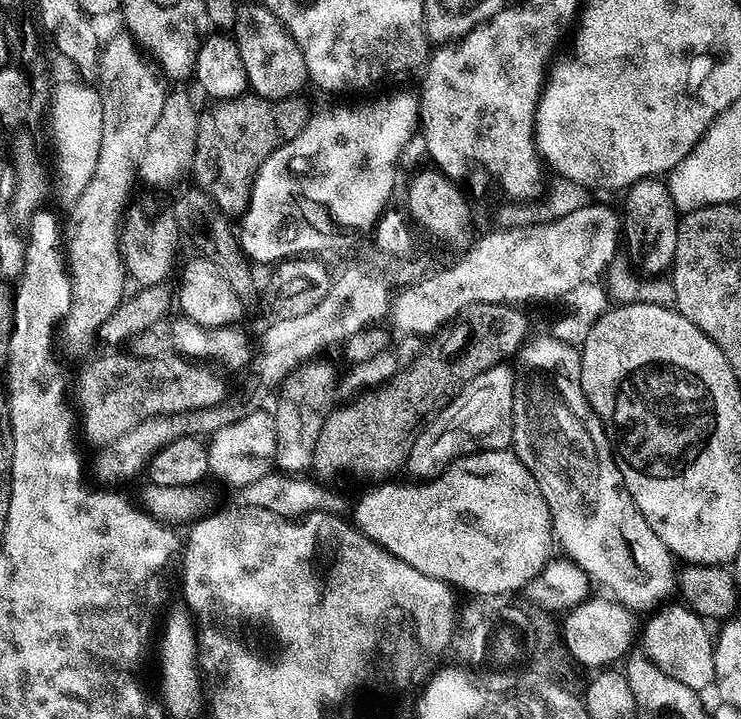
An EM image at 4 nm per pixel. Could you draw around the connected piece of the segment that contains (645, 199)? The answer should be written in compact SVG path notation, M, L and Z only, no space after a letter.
M660 178L638 180L623 193L622 238L628 242L628 252L647 268L650 275L667 273L672 266L674 250L678 246L678 211L671 200L667 183Z

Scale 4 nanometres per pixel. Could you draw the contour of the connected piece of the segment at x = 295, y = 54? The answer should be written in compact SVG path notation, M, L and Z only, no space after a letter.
M258 2L241 3L236 9L236 27L234 39L238 46L238 54L242 54L242 66L246 66L248 87L253 93L267 100L291 100L299 97L304 84L309 83L306 70L306 58L298 46L298 42L288 33L287 26L282 23L269 8L264 8Z

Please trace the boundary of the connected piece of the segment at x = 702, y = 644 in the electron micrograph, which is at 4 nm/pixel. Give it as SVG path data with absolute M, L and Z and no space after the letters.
M683 602L672 603L665 603L649 615L652 617L644 624L642 651L652 659L654 666L658 666L658 670L670 674L670 678L682 682L682 686L690 686L697 690L711 689L716 678L713 633L708 633L709 625L705 617L692 611Z

